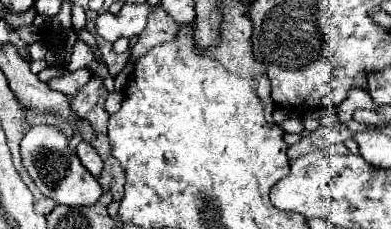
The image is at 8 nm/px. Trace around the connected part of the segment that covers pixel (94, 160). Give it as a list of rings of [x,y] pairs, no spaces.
[[[80,141],[78,147],[76,147],[76,153],[78,153],[78,157],[82,159],[84,167],[86,167],[94,177],[98,177],[98,175],[102,173],[102,159],[100,159],[100,155],[96,153],[96,149],[94,149],[90,143]]]

